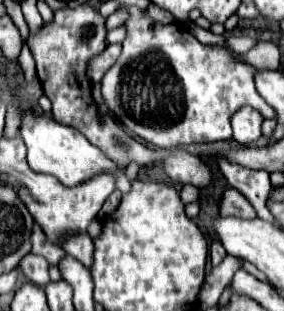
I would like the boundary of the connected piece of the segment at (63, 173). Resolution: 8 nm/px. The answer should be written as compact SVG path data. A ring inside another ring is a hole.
M27 110L27 112L23 112L19 132L27 146L27 162L35 172L51 174L67 188L79 186L79 184L91 180L93 176L109 174L115 178L117 190L121 190L123 194L127 194L131 190L131 182L129 182L125 170L115 166L113 160L107 158L97 146L93 146L79 130L59 124L53 118L45 118L43 114L39 114L35 110Z

